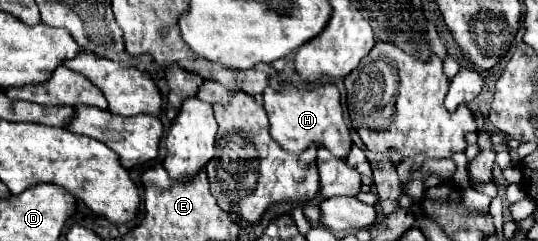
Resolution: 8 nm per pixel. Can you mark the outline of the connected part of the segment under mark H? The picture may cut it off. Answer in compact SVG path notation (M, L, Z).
M283 83L279 89L267 87L263 91L263 105L271 123L271 137L283 145L287 151L301 153L307 145L325 145L335 157L347 157L351 149L349 129L345 125L339 89L333 83L315 85L311 89L297 87L293 83Z

